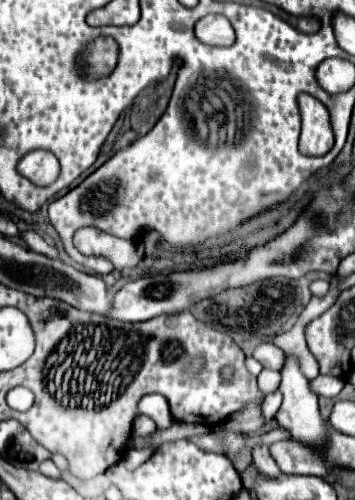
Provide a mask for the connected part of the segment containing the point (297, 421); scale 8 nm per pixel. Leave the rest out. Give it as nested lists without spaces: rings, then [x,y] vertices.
[[[288,354],[286,362],[284,362],[282,370],[280,370],[280,374],[282,374],[282,382],[280,382],[278,390],[282,392],[284,400],[282,400],[282,406],[280,406],[278,414],[276,414],[278,424],[282,428],[290,430],[292,438],[296,438],[300,442],[308,442],[308,444],[320,444],[320,442],[324,442],[326,424],[324,424],[324,420],[320,418],[320,412],[318,412],[318,396],[312,392],[310,380],[302,374],[298,358],[292,356],[292,354]]]

